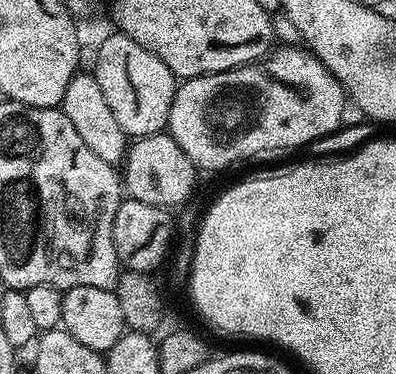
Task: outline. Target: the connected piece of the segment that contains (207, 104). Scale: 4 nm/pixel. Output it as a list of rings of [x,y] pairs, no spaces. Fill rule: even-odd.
[[[276,47],[267,57],[255,61],[253,65],[181,80],[172,100],[166,129],[178,147],[186,151],[197,170],[224,169],[227,165],[236,165],[259,153],[311,146],[314,141],[341,127],[344,101],[346,105],[344,86],[311,51],[304,47]]]

